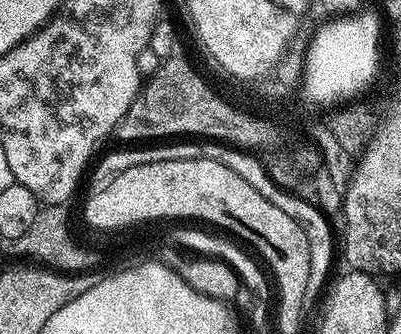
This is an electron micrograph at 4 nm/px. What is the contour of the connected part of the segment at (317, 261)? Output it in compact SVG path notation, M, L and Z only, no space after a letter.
M218 142L214 148L204 148L204 154L201 159L211 160L213 156L220 156L222 166L227 166L229 170L234 170L234 174L238 174L238 178L242 178L249 186L254 186L254 190L258 190L258 194L262 194L262 198L266 198L266 202L278 206L278 210L282 210L282 214L294 218L294 222L298 222L302 226L302 230L306 234L306 242L310 246L310 278L306 285L306 305L314 305L316 299L318 299L317 301L321 299L322 293L329 283L330 275L328 276L328 271L332 268L332 251L335 248L337 251L338 248L337 241L336 244L332 241L334 239L332 225L321 214L319 208L310 206L310 202L302 202L302 198L298 198L294 194L287 192L282 186L278 186L274 182L274 178L270 178L270 174L264 168L259 156L235 146L232 146L229 152L224 152L227 146L223 142Z

